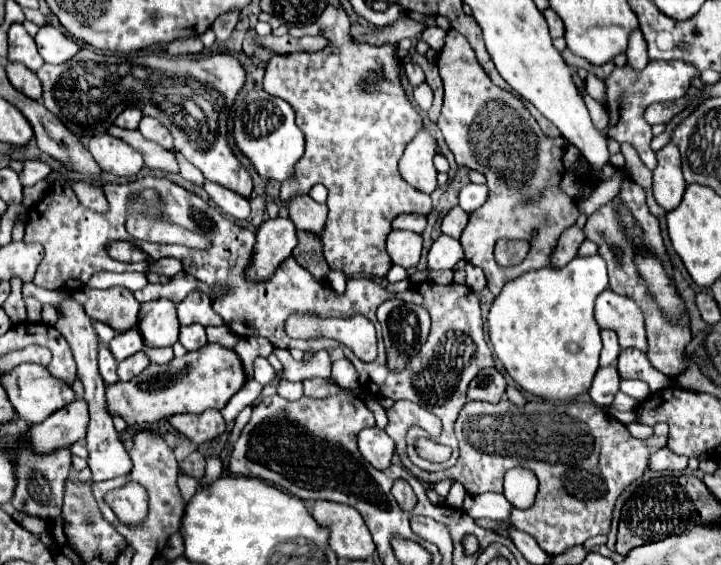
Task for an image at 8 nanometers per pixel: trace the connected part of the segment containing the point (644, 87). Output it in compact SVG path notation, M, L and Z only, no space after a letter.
M649 62L643 70L633 70L629 64L625 68L617 68L611 72L607 84L607 100L605 108L609 112L609 128L607 134L615 138L617 142L629 142L639 152L641 160L647 166L655 166L655 152L649 148L649 142L653 138L651 126L645 122L643 112L645 106L656 102L669 102L681 98L687 88L691 86L691 80L699 76L699 70L685 62Z

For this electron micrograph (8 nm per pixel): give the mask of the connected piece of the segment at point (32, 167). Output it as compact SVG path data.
M25 160L23 162L23 172L19 174L23 186L35 186L39 180L45 180L47 174L51 172L51 166L41 162L41 160Z

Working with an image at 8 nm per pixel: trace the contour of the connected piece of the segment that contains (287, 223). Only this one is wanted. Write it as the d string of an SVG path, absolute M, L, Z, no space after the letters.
M289 218L265 220L259 226L253 256L245 268L245 278L249 282L271 280L273 272L277 272L279 264L291 256L295 246L297 246L297 230Z

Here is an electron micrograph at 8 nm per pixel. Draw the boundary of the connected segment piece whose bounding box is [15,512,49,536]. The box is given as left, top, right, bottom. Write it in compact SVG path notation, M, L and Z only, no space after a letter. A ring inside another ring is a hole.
M15 512L15 518L21 518L21 526L23 528L27 528L29 532L33 532L33 534L43 534L49 526L47 526L47 522L45 520L41 520L41 518L35 518L35 516L27 516L27 514L21 514L21 512Z

